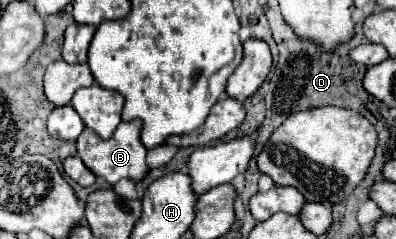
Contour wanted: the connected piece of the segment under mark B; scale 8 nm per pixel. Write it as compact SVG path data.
M132 120L132 122L120 122L116 132L104 140L100 138L96 132L92 132L90 128L86 128L78 142L78 156L82 158L82 162L96 174L106 178L110 184L116 184L120 178L130 178L130 180L140 180L146 172L146 148L140 142L140 130L142 130L142 120Z

